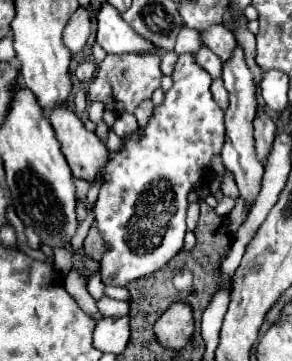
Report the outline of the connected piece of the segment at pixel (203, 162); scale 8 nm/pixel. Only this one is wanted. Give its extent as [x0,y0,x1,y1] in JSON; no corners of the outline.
[94,53,224,287]

